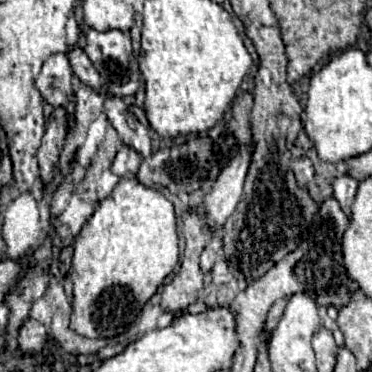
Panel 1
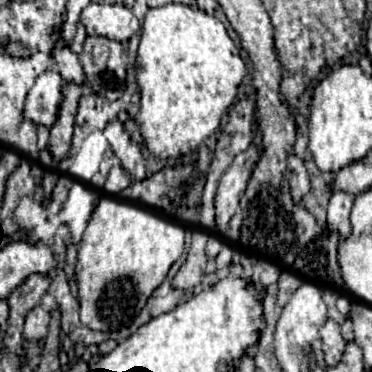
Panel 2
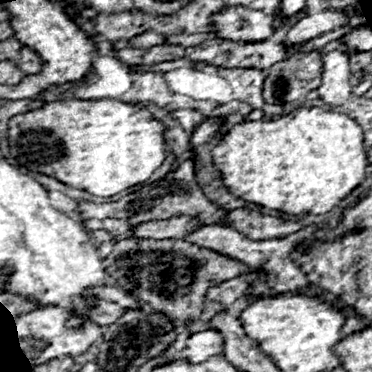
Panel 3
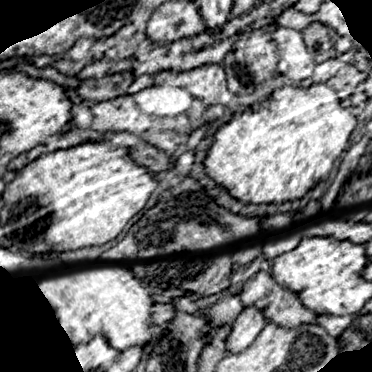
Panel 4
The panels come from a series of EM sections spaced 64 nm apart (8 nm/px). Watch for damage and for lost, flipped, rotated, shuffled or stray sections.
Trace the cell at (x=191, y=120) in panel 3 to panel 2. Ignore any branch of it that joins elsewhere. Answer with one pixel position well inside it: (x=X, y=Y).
(x=118, y=181)

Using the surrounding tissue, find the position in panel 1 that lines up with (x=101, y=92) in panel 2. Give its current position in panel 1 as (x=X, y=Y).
(x=105, y=80)

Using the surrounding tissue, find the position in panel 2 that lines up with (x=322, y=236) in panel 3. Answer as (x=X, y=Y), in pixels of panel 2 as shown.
(x=264, y=75)

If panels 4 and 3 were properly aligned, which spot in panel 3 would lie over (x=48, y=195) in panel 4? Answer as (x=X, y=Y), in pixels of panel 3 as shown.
(x=57, y=134)

